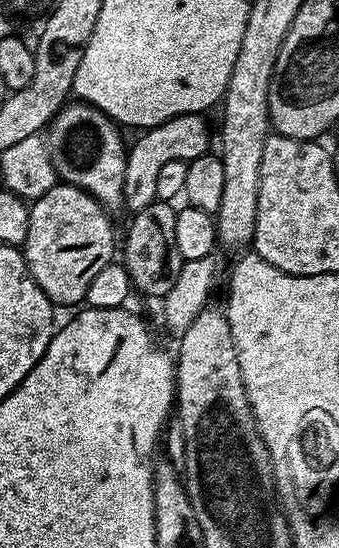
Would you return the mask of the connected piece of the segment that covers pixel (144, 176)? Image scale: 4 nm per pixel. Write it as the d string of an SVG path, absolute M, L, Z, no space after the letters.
M194 112L181 114L177 118L169 118L169 122L161 122L157 126L146 129L135 140L135 145L126 149L123 204L128 213L134 214L145 210L145 206L153 203L153 193L157 186L157 174L168 162L178 160L193 161L208 155L210 144L213 144L213 128L207 125L206 115Z

